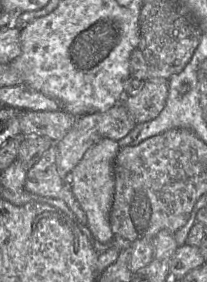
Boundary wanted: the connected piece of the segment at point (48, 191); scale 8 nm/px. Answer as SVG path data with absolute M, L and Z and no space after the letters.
M53 144L27 171L25 190L43 197L60 198L66 179L59 174L56 161L57 147Z

